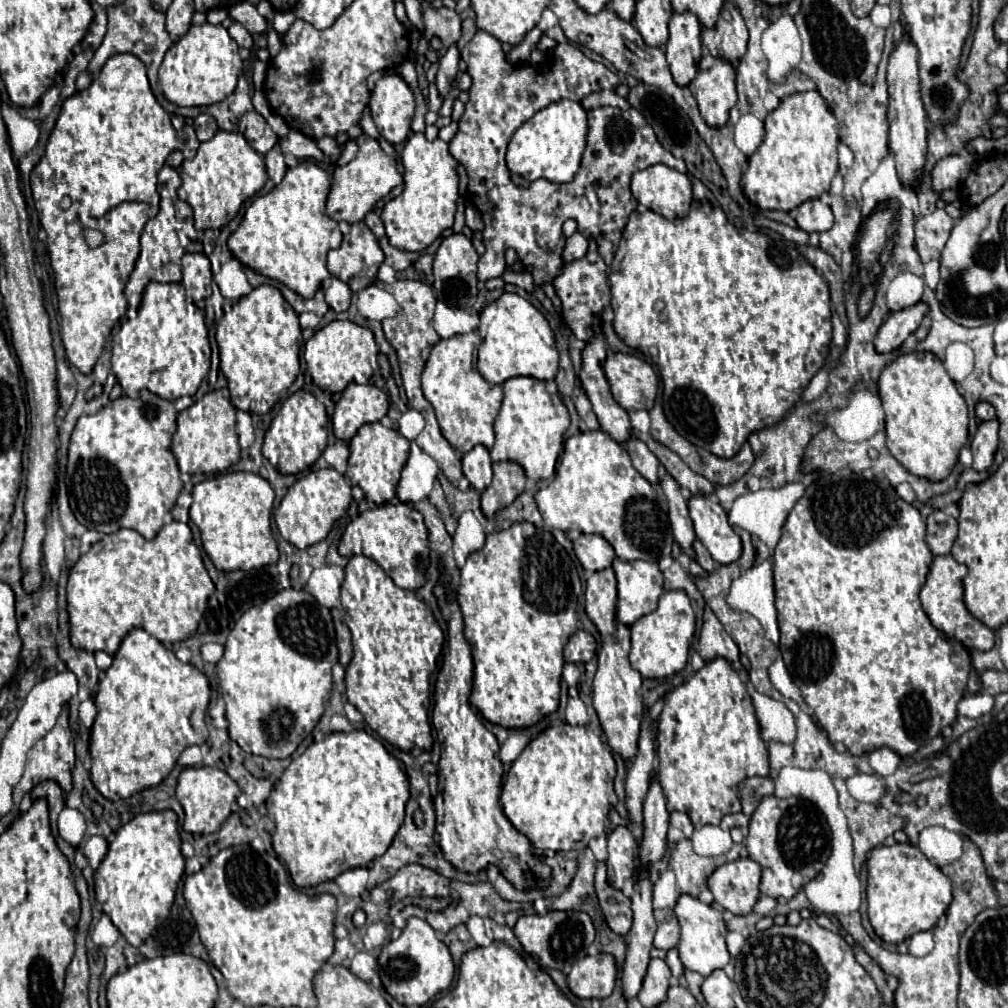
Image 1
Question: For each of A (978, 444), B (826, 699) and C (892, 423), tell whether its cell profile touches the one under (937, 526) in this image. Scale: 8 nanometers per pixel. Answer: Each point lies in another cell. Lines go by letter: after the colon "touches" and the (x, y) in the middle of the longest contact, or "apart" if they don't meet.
A: apart
B: touches (925, 539)
C: apart

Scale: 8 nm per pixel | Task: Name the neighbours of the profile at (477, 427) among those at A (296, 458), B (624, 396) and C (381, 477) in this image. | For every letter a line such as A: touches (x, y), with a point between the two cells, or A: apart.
A: apart
B: apart
C: apart

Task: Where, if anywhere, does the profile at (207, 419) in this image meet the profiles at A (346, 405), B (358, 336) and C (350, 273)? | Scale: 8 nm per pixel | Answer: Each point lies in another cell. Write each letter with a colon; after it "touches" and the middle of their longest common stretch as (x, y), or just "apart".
A: apart
B: apart
C: apart

